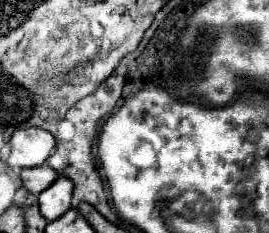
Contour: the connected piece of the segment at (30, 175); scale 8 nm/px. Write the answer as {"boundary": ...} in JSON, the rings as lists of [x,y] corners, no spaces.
{"boundary":[[[35,166],[35,168],[23,168],[21,180],[25,188],[33,194],[41,194],[45,188],[49,188],[57,178],[57,172],[51,166]]]}

